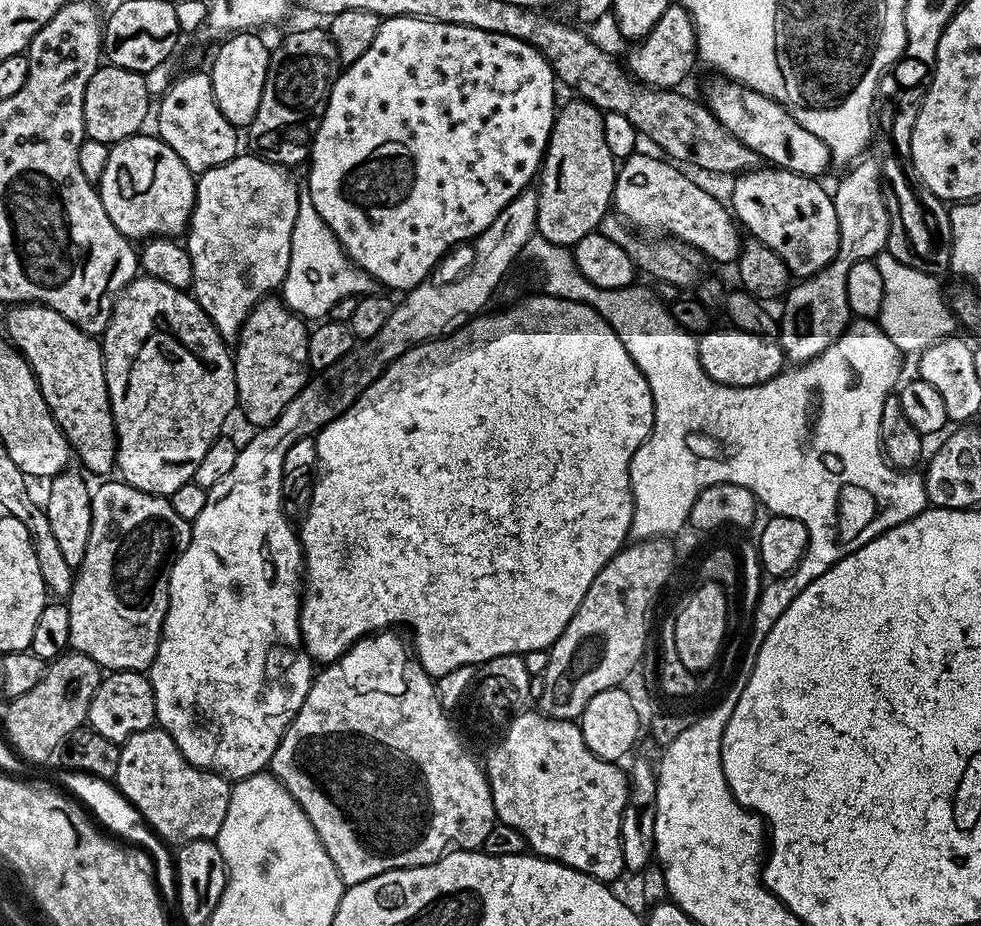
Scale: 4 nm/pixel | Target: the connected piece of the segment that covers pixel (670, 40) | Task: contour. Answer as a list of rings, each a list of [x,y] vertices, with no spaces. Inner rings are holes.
[[[669,3],[668,9],[658,18],[654,30],[646,34],[643,40],[633,43],[628,52],[626,67],[636,79],[651,88],[670,88],[673,90],[681,87],[680,83],[688,76],[692,63],[697,63],[696,28],[692,24],[692,17],[688,15],[680,3]]]

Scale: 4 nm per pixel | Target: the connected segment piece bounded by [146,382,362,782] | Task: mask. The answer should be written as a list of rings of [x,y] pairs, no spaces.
[[[305,383],[303,390],[278,414],[278,418],[272,424],[265,424],[250,440],[243,441],[238,462],[222,477],[222,482],[208,489],[206,506],[202,506],[202,514],[198,514],[196,520],[191,521],[192,537],[182,550],[180,557],[174,562],[170,570],[170,586],[168,587],[168,609],[164,619],[164,629],[160,635],[160,645],[156,651],[156,657],[152,667],[147,669],[146,675],[152,681],[154,690],[154,702],[156,703],[156,724],[174,738],[178,750],[194,766],[204,768],[207,772],[216,772],[229,782],[245,780],[247,776],[253,776],[265,771],[271,765],[274,750],[278,750],[278,742],[283,738],[284,731],[290,726],[290,722],[296,717],[296,712],[306,702],[306,694],[310,690],[314,679],[314,661],[304,649],[304,639],[300,633],[300,602],[302,599],[302,549],[300,538],[295,527],[288,525],[284,517],[285,509],[282,507],[282,462],[286,462],[286,450],[294,446],[304,436],[312,436],[320,431],[325,424],[329,424],[333,418],[346,411],[362,391],[361,385],[348,384],[340,388],[336,396],[324,396],[324,388],[320,384]]]

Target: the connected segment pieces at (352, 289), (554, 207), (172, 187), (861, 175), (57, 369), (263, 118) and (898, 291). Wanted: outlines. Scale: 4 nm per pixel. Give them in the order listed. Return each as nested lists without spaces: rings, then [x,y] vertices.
[[[301,190],[298,194],[298,218],[294,218],[294,234],[290,242],[290,266],[282,285],[284,305],[297,316],[316,322],[328,316],[334,302],[347,296],[371,293],[373,288],[372,277],[352,263],[330,226],[326,226],[318,210],[314,210],[310,194]]]
[[[583,98],[575,99],[565,105],[563,103],[556,113],[544,160],[536,178],[538,196],[537,233],[544,240],[567,248],[574,246],[586,234],[595,231],[609,213],[618,171],[618,162],[610,154],[606,137],[603,135],[603,112]]]
[[[144,135],[131,136],[109,147],[106,170],[98,181],[100,201],[110,222],[133,242],[158,236],[176,238],[192,219],[197,177],[159,135]]]
[[[857,159],[841,178],[836,192],[834,188],[832,205],[838,218],[840,247],[836,257],[822,270],[793,283],[783,297],[784,313],[781,311],[778,316],[778,343],[789,365],[799,366],[818,358],[822,350],[849,328],[853,314],[846,298],[846,274],[858,262],[875,261],[888,247],[890,214],[880,185],[880,165],[875,159],[864,159]]]
[[[17,304],[7,312],[7,339],[31,366],[75,459],[80,459],[94,475],[100,476],[96,478],[107,477],[116,468],[116,427],[106,390],[101,341],[74,326],[74,322],[53,308],[41,304]]]
[[[323,27],[292,32],[277,48],[273,47],[266,86],[262,86],[262,102],[258,102],[258,114],[254,114],[254,122],[246,129],[256,147],[253,149],[272,164],[303,165],[309,159],[312,138],[324,117],[332,84],[341,71],[338,50]]]
[[[884,254],[884,262],[874,262],[878,266],[878,274],[882,274],[882,310],[878,317],[878,323],[894,342],[894,346],[900,348],[901,353],[919,354],[926,351],[934,342],[945,340],[947,336],[957,331],[958,321],[950,307],[949,301],[944,300],[936,280],[931,276],[931,271],[906,266]]]

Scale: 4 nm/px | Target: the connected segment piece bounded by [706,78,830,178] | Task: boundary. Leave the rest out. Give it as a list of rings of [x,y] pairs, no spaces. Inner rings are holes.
[[[716,78],[708,88],[706,103],[718,122],[726,126],[726,130],[730,130],[740,142],[750,146],[750,150],[754,150],[769,165],[813,178],[823,177],[823,172],[830,165],[828,144],[806,131],[777,100],[771,100],[761,92],[755,92],[734,80]]]

